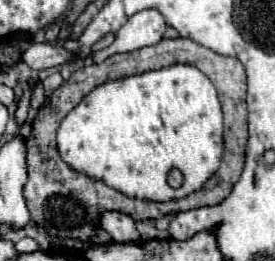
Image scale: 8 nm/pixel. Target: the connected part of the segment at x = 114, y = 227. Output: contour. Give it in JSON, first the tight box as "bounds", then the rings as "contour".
{"bounds":[101,211,141,243],"contour":[[[103,211],[101,213],[101,227],[113,237],[113,241],[129,243],[129,241],[141,241],[139,233],[135,229],[135,221],[119,211]]]}

